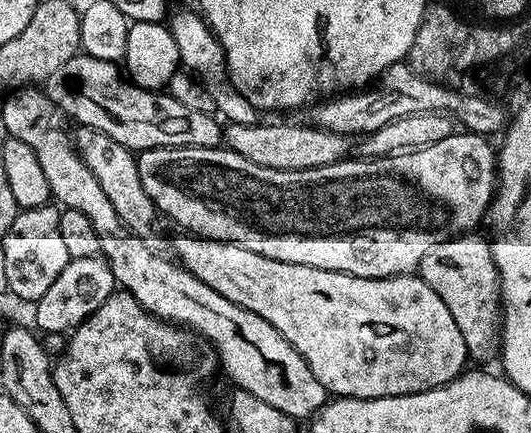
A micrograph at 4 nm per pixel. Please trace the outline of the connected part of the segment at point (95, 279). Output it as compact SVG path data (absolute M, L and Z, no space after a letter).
M96 255L72 258L67 263L67 267L63 267L63 271L59 271L59 279L55 279L55 283L51 283L47 295L43 295L36 301L38 325L36 328L42 334L68 334L78 325L82 325L114 291L113 272L104 257Z

